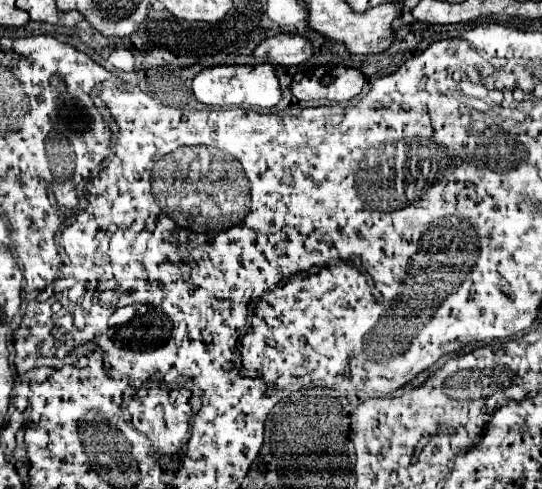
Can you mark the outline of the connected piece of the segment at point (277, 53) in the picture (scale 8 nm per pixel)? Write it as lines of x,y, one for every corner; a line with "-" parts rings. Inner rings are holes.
279,33
271,39
265,39
255,51
255,57
269,57
273,63
283,67
293,67
305,63
313,55
313,47
305,37
297,34

